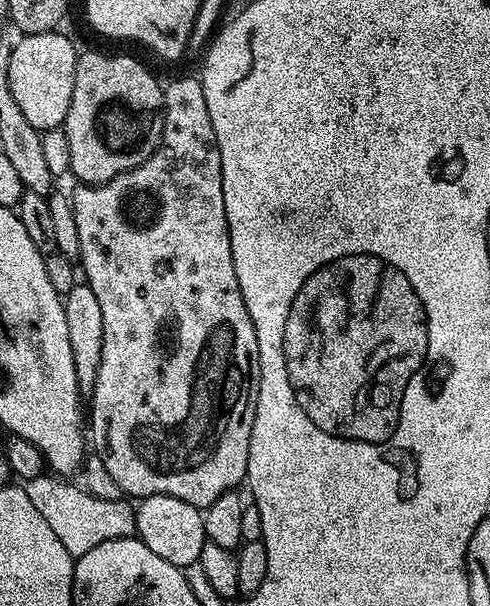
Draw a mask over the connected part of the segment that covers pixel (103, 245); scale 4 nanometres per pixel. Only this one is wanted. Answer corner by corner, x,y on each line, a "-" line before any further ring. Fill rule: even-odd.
201,78
174,79
164,87
162,140
160,145
136,169
112,177
112,181
97,185
82,185
73,192
76,226
80,237
80,271
84,281
96,293
100,313
104,316
104,349
100,353
100,373
96,373
94,392
88,397
88,431
103,447
97,452
104,469
116,480
123,496
135,495
141,501
150,495
180,497
188,505
205,509
224,493
235,490
246,477
248,469
248,445
252,437
252,421
258,400
258,342
252,317
244,305
240,293
240,281
236,281
236,265
232,265
232,241
230,226
224,209
222,166
216,146
216,133
208,117
208,105
204,105
204,89

